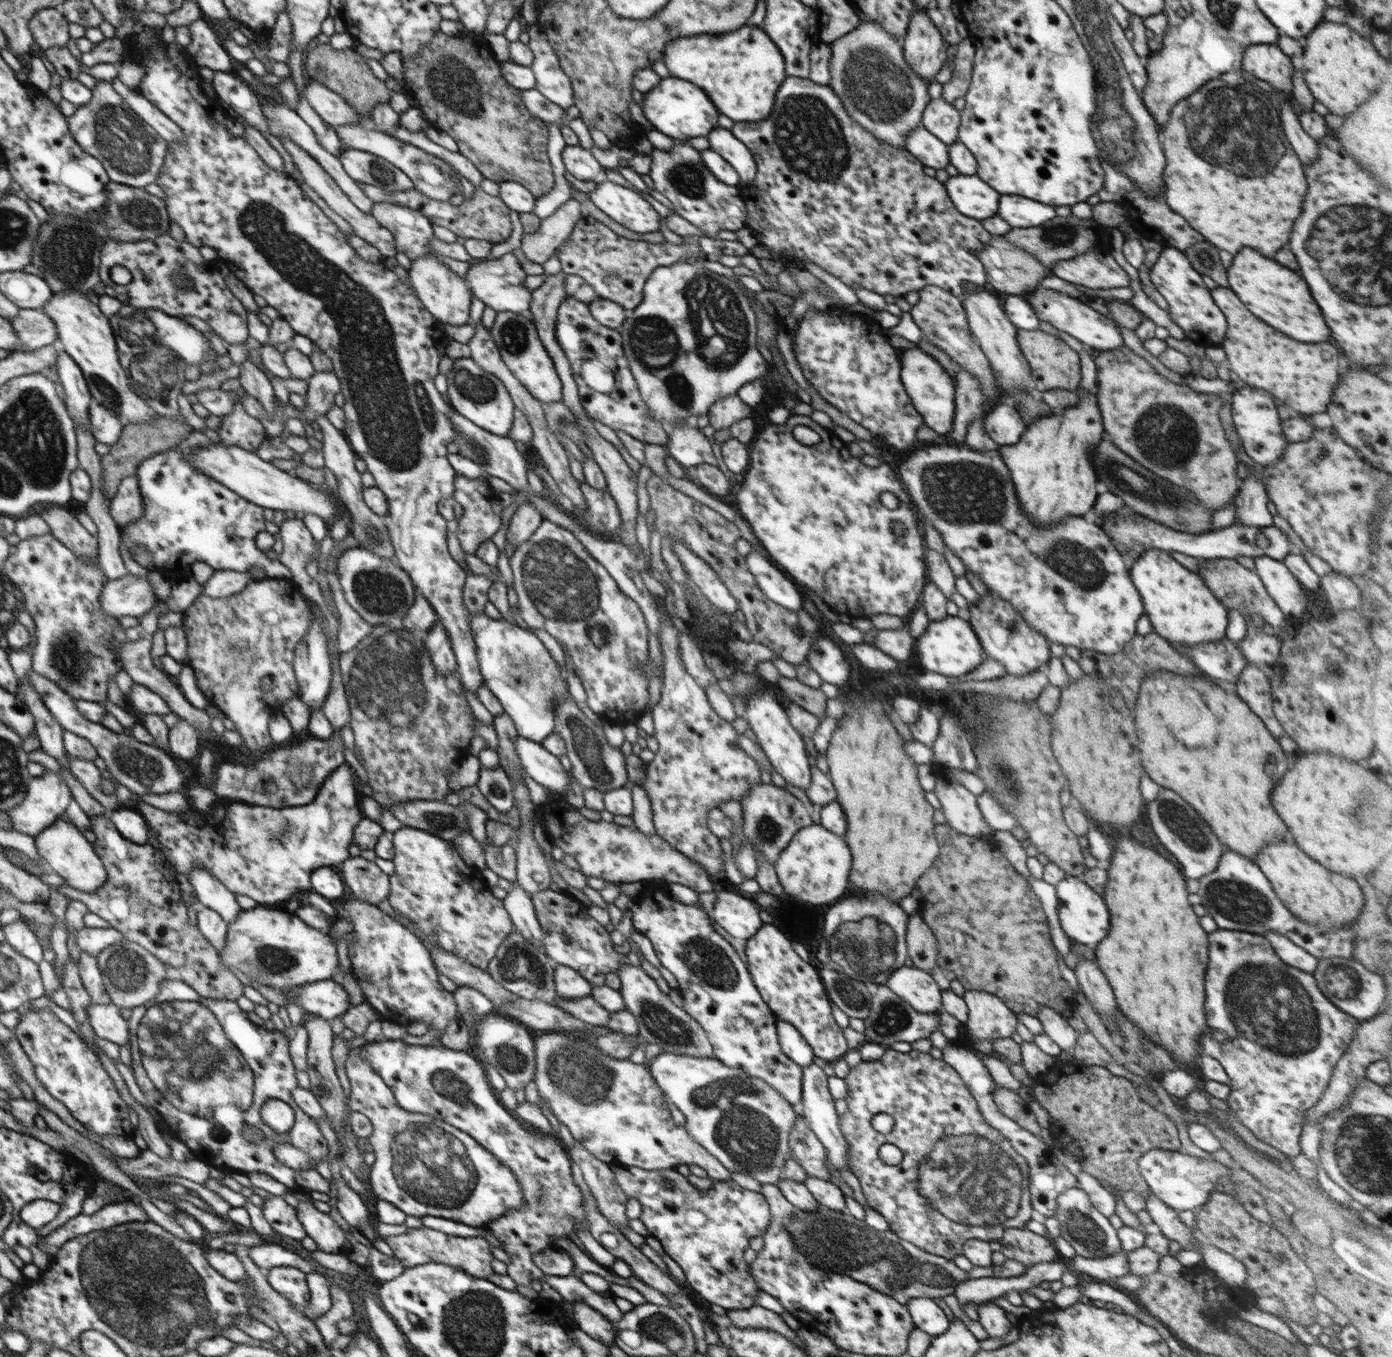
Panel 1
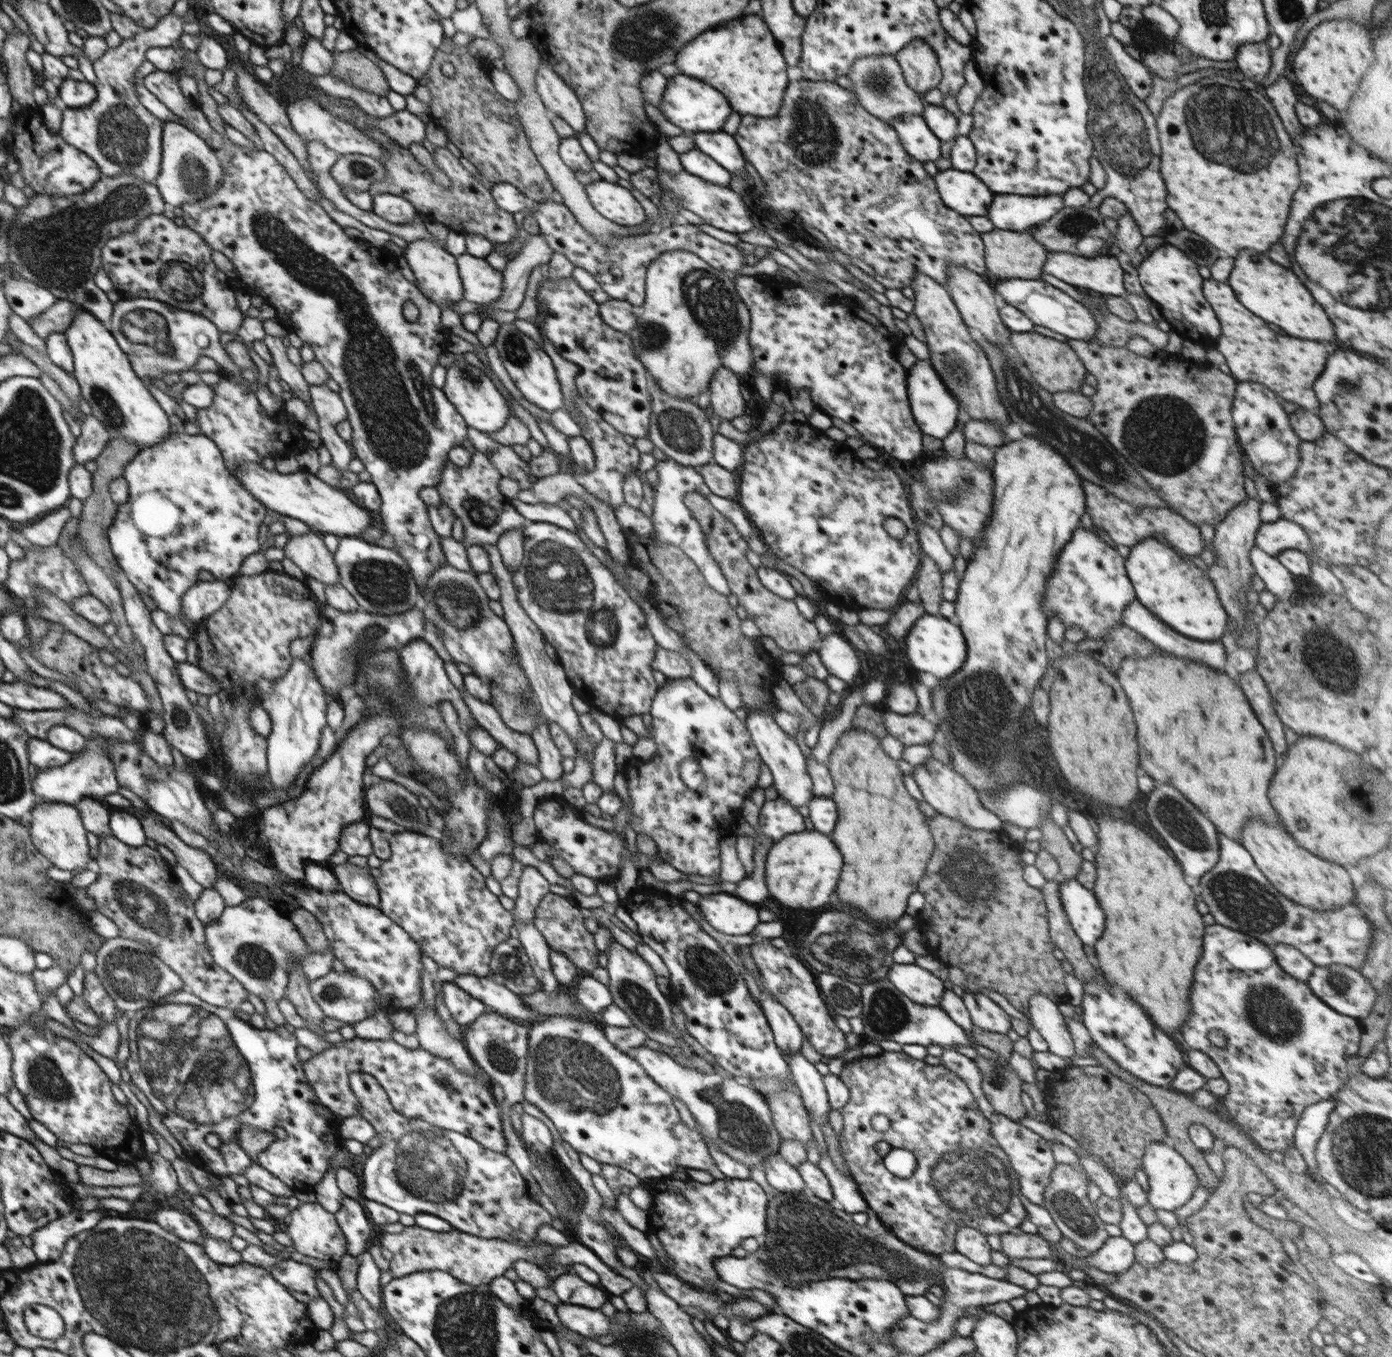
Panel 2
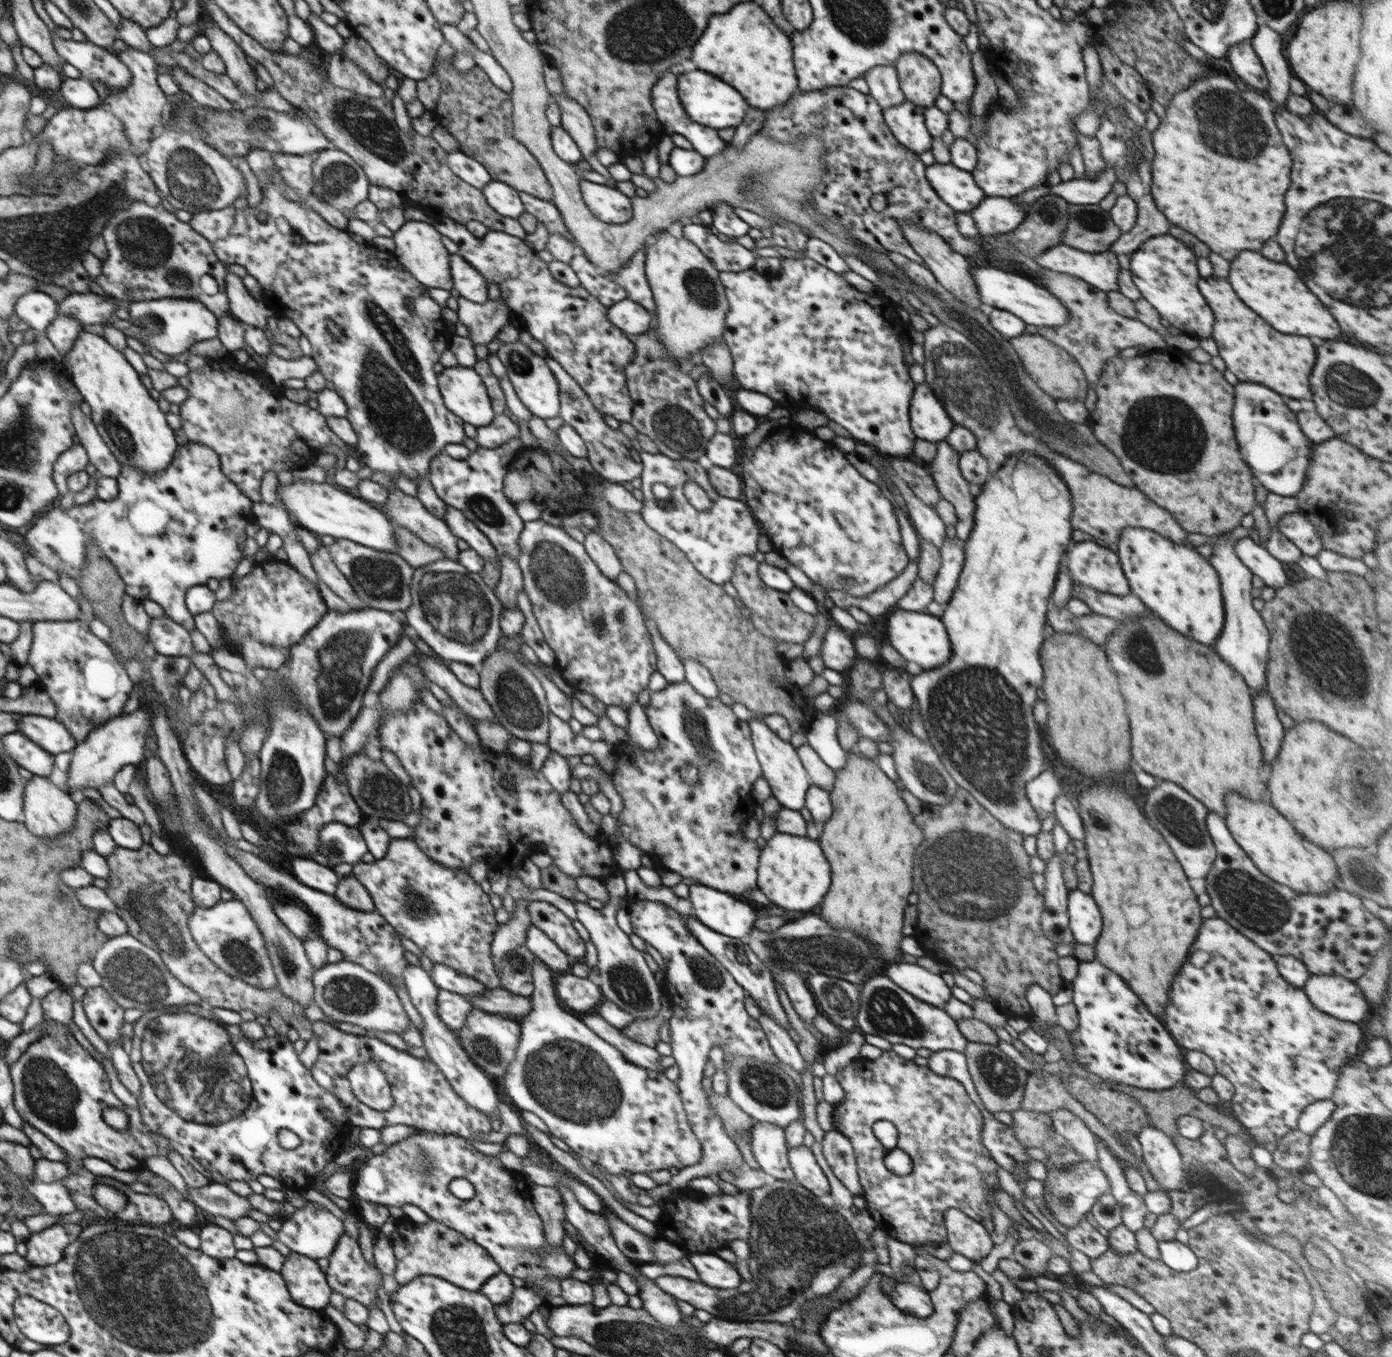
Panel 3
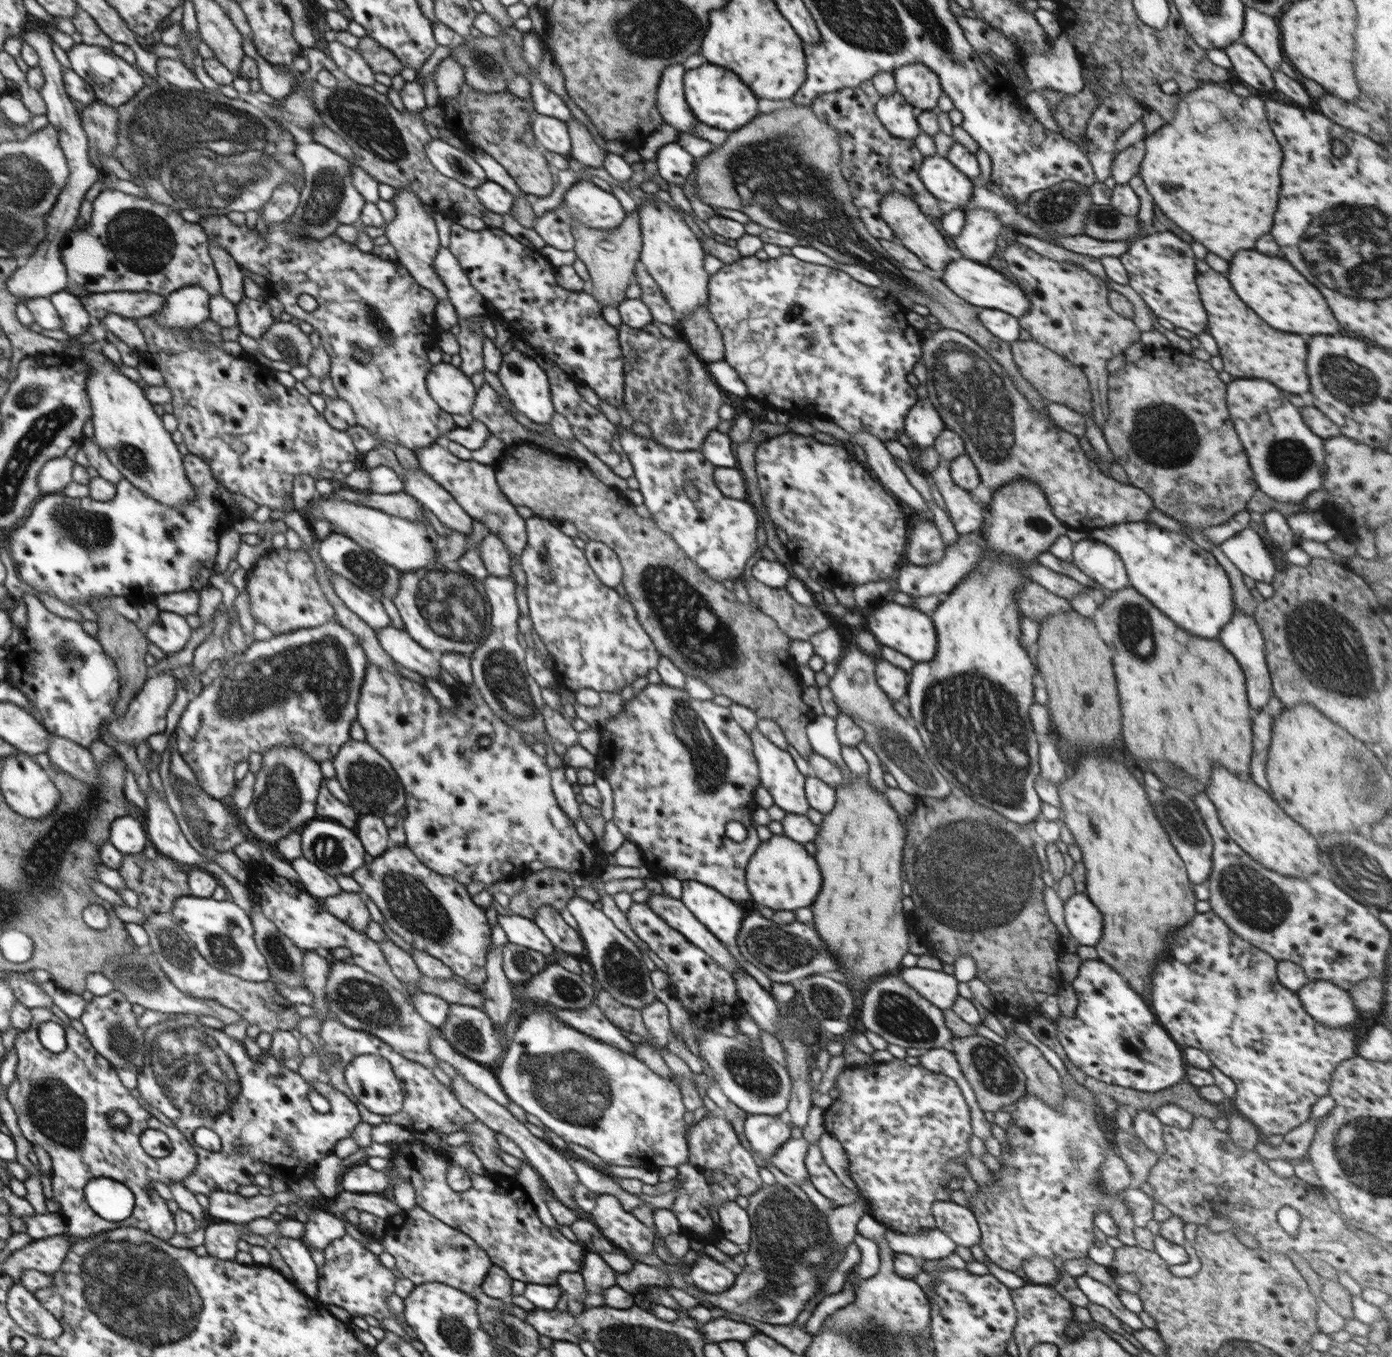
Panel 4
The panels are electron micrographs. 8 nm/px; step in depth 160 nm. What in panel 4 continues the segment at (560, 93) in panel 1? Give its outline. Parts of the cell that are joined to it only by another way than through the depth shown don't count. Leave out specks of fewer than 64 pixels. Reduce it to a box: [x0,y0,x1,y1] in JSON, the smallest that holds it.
[566,117,605,168]

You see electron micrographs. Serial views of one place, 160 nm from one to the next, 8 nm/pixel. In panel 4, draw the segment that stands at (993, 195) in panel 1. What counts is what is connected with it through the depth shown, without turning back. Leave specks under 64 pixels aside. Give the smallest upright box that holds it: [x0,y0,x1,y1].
[918,157,976,206]

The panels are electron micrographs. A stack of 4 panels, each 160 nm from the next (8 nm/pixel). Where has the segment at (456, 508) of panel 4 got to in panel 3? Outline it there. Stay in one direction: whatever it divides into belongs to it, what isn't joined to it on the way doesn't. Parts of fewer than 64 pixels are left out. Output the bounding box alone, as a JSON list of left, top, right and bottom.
[442,506,496,561]

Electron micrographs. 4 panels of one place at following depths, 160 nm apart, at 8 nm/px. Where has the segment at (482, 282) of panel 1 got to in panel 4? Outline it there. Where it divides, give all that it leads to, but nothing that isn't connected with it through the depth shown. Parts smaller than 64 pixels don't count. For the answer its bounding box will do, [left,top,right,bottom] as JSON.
[433,247,489,320]

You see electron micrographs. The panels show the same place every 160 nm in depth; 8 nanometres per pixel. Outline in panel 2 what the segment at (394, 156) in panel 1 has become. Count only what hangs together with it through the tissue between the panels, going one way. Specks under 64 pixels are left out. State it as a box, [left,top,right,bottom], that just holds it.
[285,99,387,158]

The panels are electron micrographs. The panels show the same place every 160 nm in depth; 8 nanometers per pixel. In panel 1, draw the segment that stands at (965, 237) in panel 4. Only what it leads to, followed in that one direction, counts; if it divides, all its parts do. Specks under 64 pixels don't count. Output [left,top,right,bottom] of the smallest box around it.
[998,195,1054,228]

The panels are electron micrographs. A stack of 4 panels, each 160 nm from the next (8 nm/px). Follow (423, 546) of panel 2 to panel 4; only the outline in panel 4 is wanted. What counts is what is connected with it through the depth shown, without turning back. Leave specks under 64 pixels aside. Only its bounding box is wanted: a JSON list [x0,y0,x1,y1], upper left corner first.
[199,215,457,452]

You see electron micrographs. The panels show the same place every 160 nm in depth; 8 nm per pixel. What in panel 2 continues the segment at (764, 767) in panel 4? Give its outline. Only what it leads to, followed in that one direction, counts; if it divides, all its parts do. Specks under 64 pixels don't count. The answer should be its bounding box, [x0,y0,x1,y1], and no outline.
[745,711,814,808]

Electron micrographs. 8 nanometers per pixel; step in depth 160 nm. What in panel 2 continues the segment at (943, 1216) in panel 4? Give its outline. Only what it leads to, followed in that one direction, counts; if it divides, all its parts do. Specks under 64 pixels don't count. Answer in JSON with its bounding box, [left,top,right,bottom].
[955,1226,992,1266]

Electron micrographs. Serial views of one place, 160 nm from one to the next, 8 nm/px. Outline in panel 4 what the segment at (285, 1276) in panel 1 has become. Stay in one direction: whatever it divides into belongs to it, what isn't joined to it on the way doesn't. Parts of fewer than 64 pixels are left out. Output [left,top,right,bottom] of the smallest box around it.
[276,1237,320,1300]

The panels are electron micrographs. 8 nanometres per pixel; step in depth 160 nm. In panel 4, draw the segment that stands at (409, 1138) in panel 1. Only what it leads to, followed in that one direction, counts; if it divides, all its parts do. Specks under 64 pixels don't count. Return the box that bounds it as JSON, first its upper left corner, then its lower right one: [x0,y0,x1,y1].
[340,1054,584,1286]

